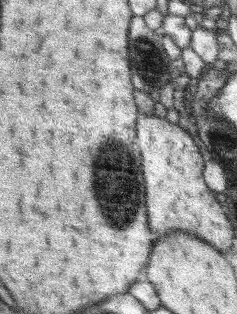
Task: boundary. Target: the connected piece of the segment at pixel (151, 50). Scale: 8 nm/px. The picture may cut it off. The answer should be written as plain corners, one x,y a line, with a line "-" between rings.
140,16
133,17
133,86
137,86
137,90
147,92
149,95
151,92
160,92
163,78
169,81
172,77
167,70
169,60
161,48
161,41
161,36
155,36
153,30
145,26
143,18

